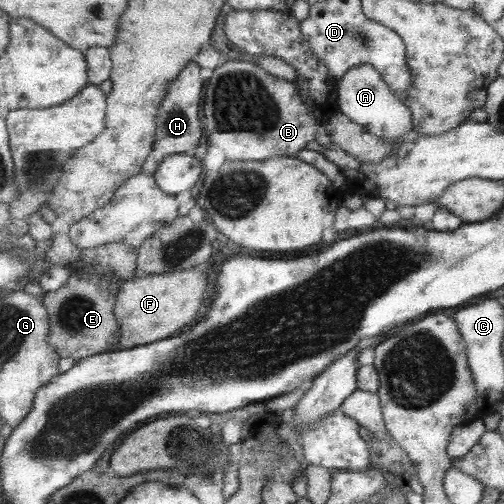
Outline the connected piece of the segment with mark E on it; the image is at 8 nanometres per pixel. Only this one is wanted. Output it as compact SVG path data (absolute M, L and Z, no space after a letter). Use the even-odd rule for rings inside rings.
M76 263L62 272L67 277L63 286L47 292L43 297L51 319L51 332L47 338L49 343L59 351L61 358L72 358L75 361L117 350L121 341L121 324L115 318L115 292L105 290L99 280L91 280L87 272L76 272Z

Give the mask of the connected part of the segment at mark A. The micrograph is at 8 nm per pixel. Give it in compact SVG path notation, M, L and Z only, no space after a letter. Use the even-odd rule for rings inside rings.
M359 64L349 68L347 74L338 82L339 106L341 113L346 114L357 124L365 125L369 133L385 137L398 145L397 138L414 130L412 109L402 100L401 94L393 92L393 88L383 80L383 74L371 64Z

